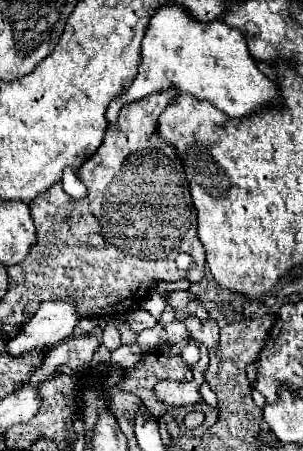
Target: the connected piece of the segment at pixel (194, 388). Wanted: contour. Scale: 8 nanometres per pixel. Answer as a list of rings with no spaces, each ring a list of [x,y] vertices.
[[[199,344],[201,350],[201,360],[191,368],[193,370],[193,380],[191,382],[175,382],[175,380],[161,380],[155,386],[155,396],[159,402],[167,406],[183,406],[183,404],[197,404],[201,402],[201,384],[205,384],[205,370],[209,362],[209,352],[205,346]]]

